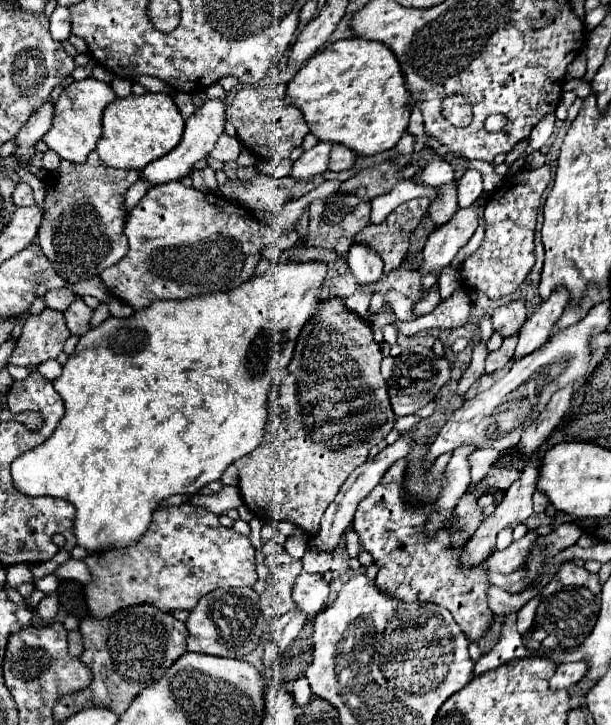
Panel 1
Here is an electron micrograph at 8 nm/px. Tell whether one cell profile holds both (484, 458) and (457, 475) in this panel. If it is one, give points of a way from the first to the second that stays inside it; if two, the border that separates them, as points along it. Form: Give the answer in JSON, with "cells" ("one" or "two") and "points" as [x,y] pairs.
{"cells":"two","points":[[472,485],[470,473],[471,467],[468,463],[468,457],[472,454],[472,451],[475,451],[475,449]]}

